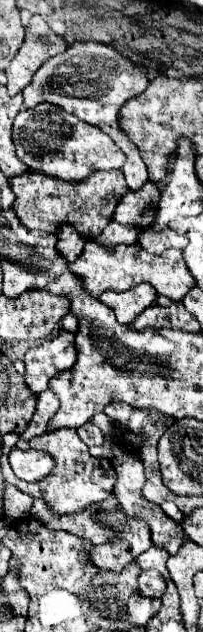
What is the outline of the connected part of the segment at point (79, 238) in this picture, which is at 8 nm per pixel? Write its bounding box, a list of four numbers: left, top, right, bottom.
[55,223,85,263]

